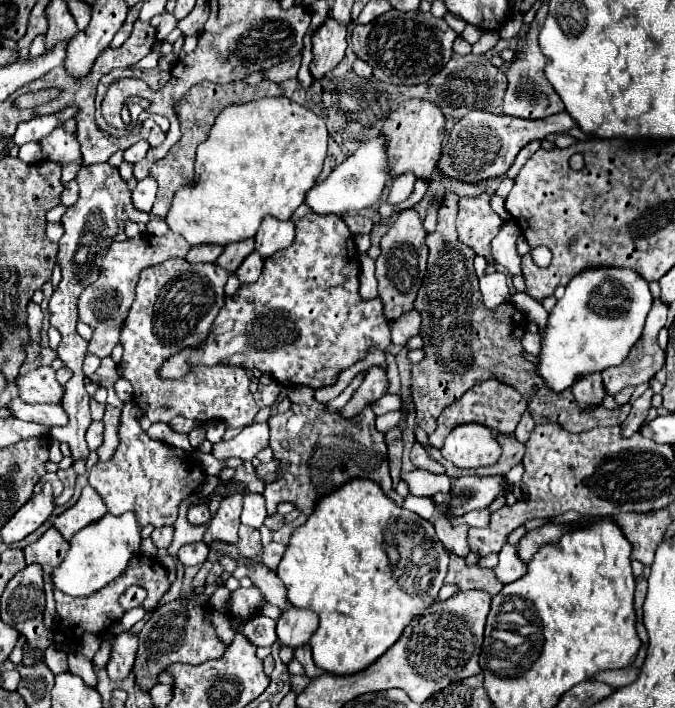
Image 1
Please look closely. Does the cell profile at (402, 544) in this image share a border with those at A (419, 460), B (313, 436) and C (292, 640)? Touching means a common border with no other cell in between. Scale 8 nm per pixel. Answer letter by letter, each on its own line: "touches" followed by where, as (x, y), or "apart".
A: apart
B: touches (349, 483)
C: touches (314, 612)

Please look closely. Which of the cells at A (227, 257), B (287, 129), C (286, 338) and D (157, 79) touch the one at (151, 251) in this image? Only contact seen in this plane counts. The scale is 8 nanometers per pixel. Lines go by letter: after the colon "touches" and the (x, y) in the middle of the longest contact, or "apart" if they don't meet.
A: apart
B: touches (181, 236)
C: apart
D: apart

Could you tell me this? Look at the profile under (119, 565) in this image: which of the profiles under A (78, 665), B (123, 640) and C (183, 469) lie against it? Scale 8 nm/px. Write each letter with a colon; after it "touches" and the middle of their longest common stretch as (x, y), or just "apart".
A: apart
B: apart
C: touches (127, 512)

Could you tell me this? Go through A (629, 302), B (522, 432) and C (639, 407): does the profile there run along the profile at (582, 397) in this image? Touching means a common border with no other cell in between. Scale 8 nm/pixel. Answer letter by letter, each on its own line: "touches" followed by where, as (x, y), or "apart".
A: touches (585, 376)
B: apart
C: apart

